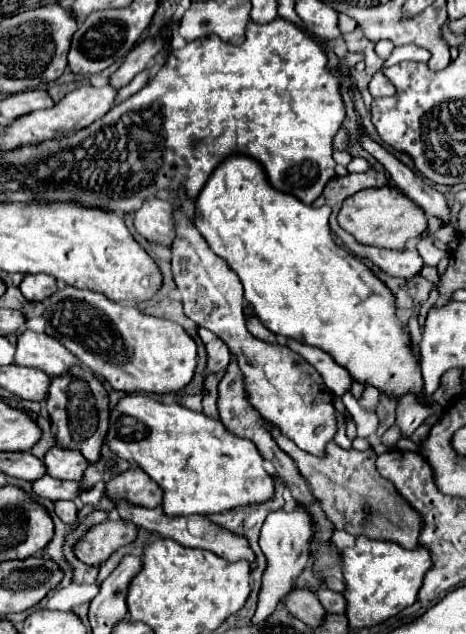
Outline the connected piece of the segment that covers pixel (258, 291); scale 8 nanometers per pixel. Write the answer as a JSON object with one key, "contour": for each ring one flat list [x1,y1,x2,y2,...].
{"contour":[[235,154,233,158,225,158,225,162,221,162,221,166,217,166,217,170,213,170,213,174,209,176,209,182,203,186,201,194,195,198,195,218,193,218,193,224,195,228,205,236,205,240,209,242,211,250,223,258,229,268,239,276,243,288,245,288,245,300,249,302,249,306,253,306,257,318,269,328,273,330,275,334,281,334,281,336,291,336,303,344,309,344,309,346,317,346,321,350,325,350,327,354,331,354,331,358,349,370,351,378,361,382,361,384,371,384,371,386,377,386,379,390,387,392,389,396,393,398,399,398,401,394,405,392,415,392,415,394,421,394,421,370,419,370,419,360,417,356,411,352,409,348,409,334,403,332,403,322,397,320,395,316,395,298,393,294,387,290,387,286,355,256,351,256,349,252,345,252,343,248,339,248,333,238,331,238,331,230,329,230,329,206,321,206,321,208,315,208,315,206,307,206,303,204,299,198,291,196,291,194,285,194,285,192,279,192,279,190,273,190,273,186,269,186,269,180,265,178,265,170,261,170,261,164,259,162,253,162,253,158,245,158,245,154]]}

